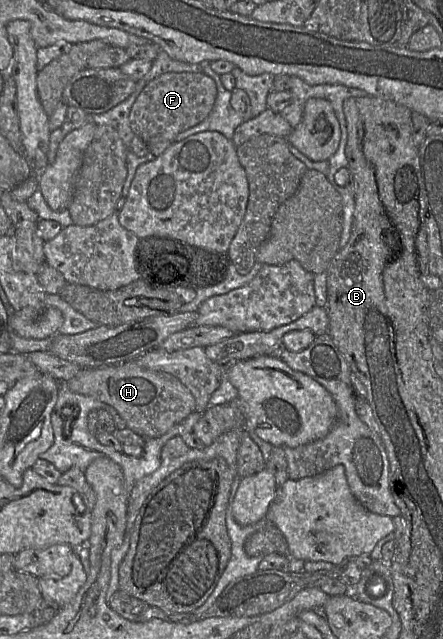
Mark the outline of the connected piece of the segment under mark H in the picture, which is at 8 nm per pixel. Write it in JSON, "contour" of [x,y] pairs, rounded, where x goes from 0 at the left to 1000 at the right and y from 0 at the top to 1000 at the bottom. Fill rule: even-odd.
{"contour":[[[296,565],[269,571],[185,576],[167,590],[135,599],[144,599],[167,615],[210,621],[253,635],[280,657],[284,670],[327,687],[363,684],[440,642],[438,620],[404,593],[379,584],[334,579]]]}

